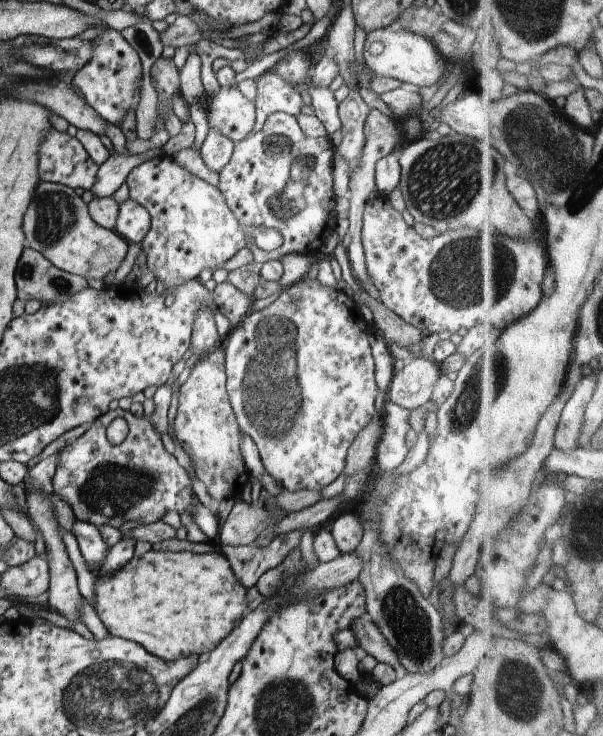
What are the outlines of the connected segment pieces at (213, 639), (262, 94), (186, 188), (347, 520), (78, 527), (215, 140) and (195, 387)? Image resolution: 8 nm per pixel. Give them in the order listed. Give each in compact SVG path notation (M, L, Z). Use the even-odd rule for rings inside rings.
M218 548L208 553L150 549L140 558L133 558L114 574L96 574L96 577L94 594L97 600L93 607L108 634L137 642L150 654L166 661L186 658L192 654L199 657L204 652L210 652L210 648L217 646L232 632L234 624L243 618L248 608L248 589L238 582L231 564Z
M269 70L256 78L256 85L257 91L253 100L255 124L249 134L260 132L266 118L274 112L284 111L297 116L302 105L307 102L305 96L299 93L299 86L290 84Z
M173 156L144 162L127 176L129 198L150 213L151 227L142 241L146 266L164 285L164 304L174 302L174 290L183 282L196 280L204 269L220 268L238 252L251 243L270 251L283 243L283 236L274 228L244 228L230 212L218 187L200 180Z
M345 513L332 518L330 524L331 536L340 553L350 553L356 550L363 537L363 527L358 522L356 513Z
M74 520L72 526L72 534L78 541L80 552L84 557L85 562L90 566L100 567L104 564L111 546L104 542L98 527L94 526L92 522L84 522L84 520Z
M209 126L204 142L198 148L204 164L212 172L220 172L228 164L233 153L233 140L230 140L218 128Z
M223 343L197 360L179 393L174 420L175 435L190 457L196 478L219 504L222 500L238 497L248 484L251 474L242 458L242 432L226 390Z

